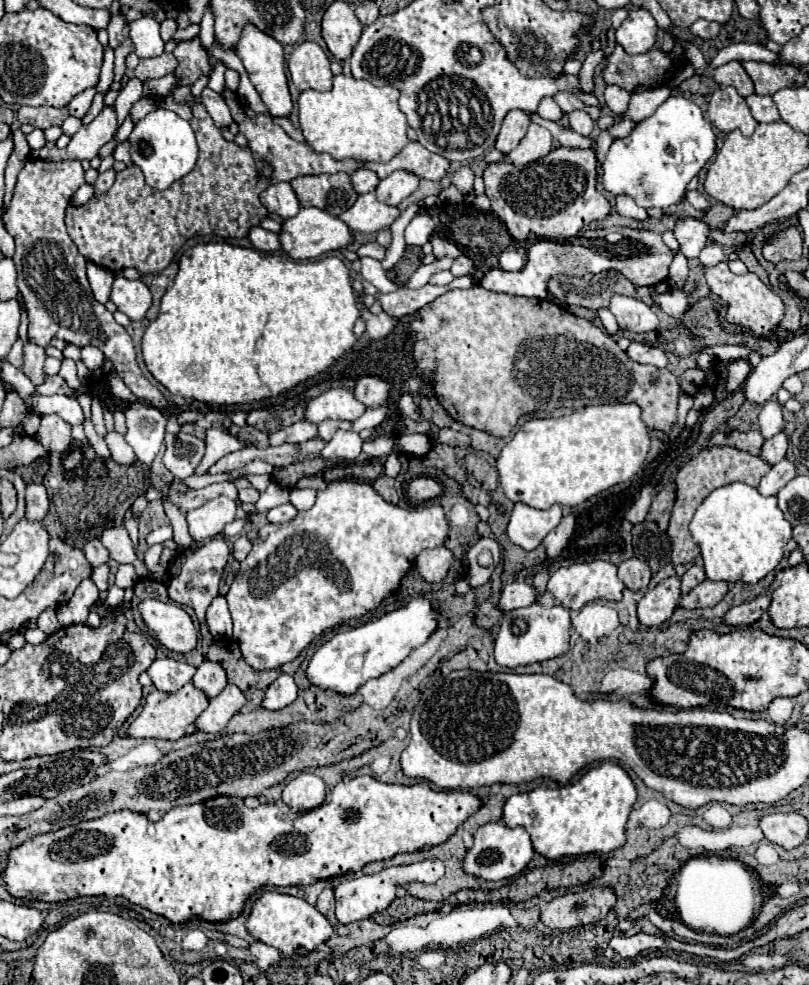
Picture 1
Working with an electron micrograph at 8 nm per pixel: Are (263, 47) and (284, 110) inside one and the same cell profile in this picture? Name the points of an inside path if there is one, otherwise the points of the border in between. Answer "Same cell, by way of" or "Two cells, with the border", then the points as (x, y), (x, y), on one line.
Same cell, by way of (273, 103)

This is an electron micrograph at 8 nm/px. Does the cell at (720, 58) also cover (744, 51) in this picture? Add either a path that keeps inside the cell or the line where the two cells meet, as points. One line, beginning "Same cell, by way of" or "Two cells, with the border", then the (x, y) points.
Same cell, by way of (732, 52)

